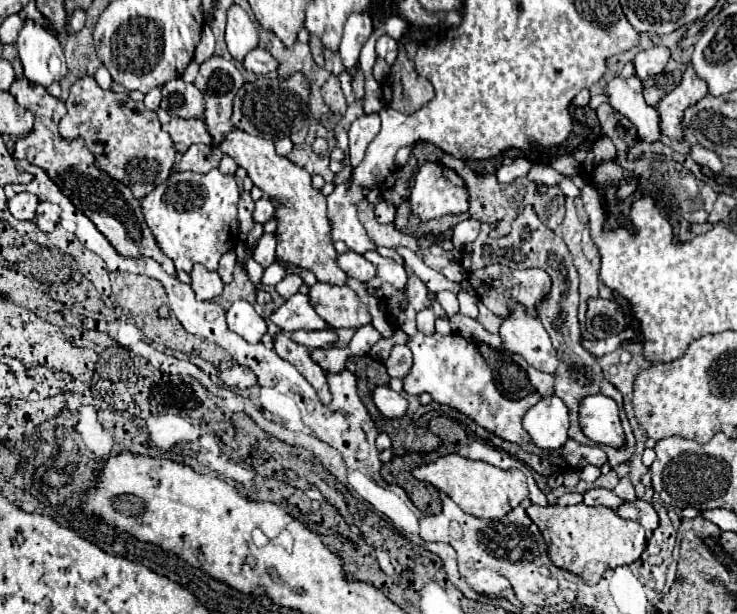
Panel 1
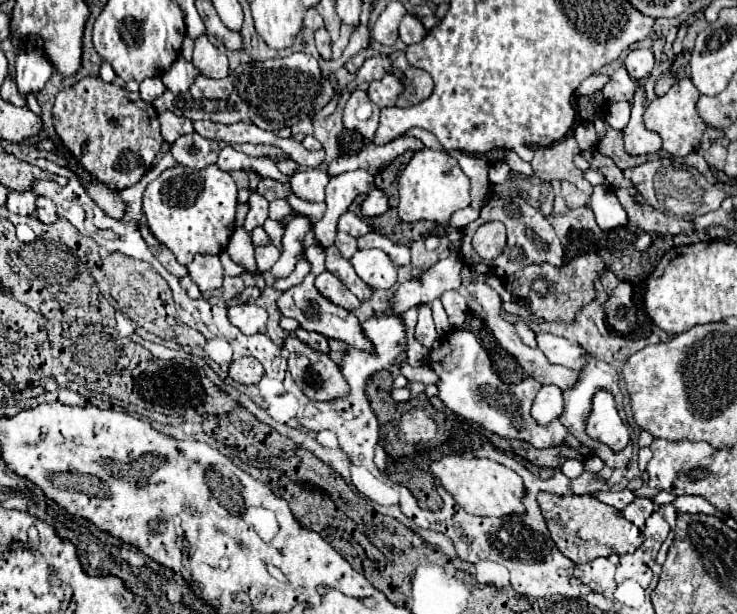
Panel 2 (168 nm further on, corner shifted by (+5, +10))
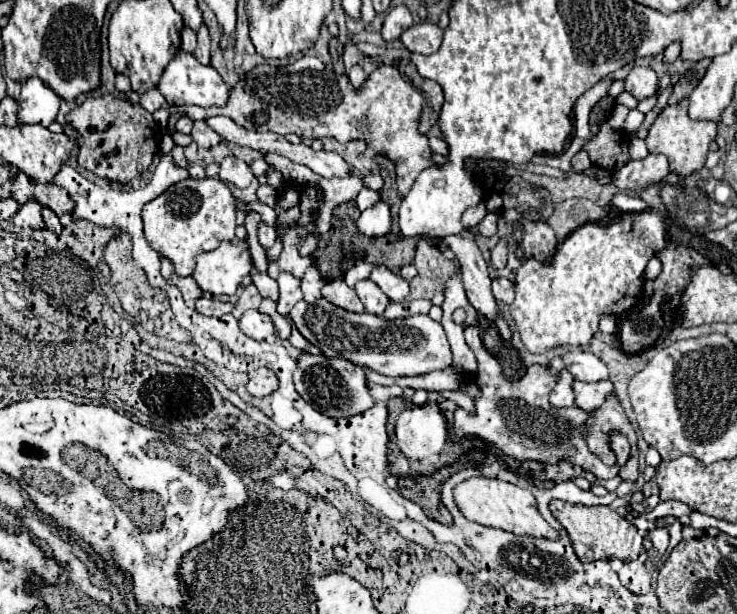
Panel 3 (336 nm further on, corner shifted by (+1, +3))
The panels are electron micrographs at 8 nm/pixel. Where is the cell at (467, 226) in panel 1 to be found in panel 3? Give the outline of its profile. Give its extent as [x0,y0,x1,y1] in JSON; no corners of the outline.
[461,202,487,228]

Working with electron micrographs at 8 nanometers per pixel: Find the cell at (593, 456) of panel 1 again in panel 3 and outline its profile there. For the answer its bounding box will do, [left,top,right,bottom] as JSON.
[455,326,619,478]

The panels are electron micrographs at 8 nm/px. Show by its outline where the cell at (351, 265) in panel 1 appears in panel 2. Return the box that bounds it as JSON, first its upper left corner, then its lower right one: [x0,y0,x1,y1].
[351,249,397,289]

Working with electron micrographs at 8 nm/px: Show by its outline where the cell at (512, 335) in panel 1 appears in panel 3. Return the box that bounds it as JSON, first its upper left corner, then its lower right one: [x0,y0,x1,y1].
[563,352,607,382]

